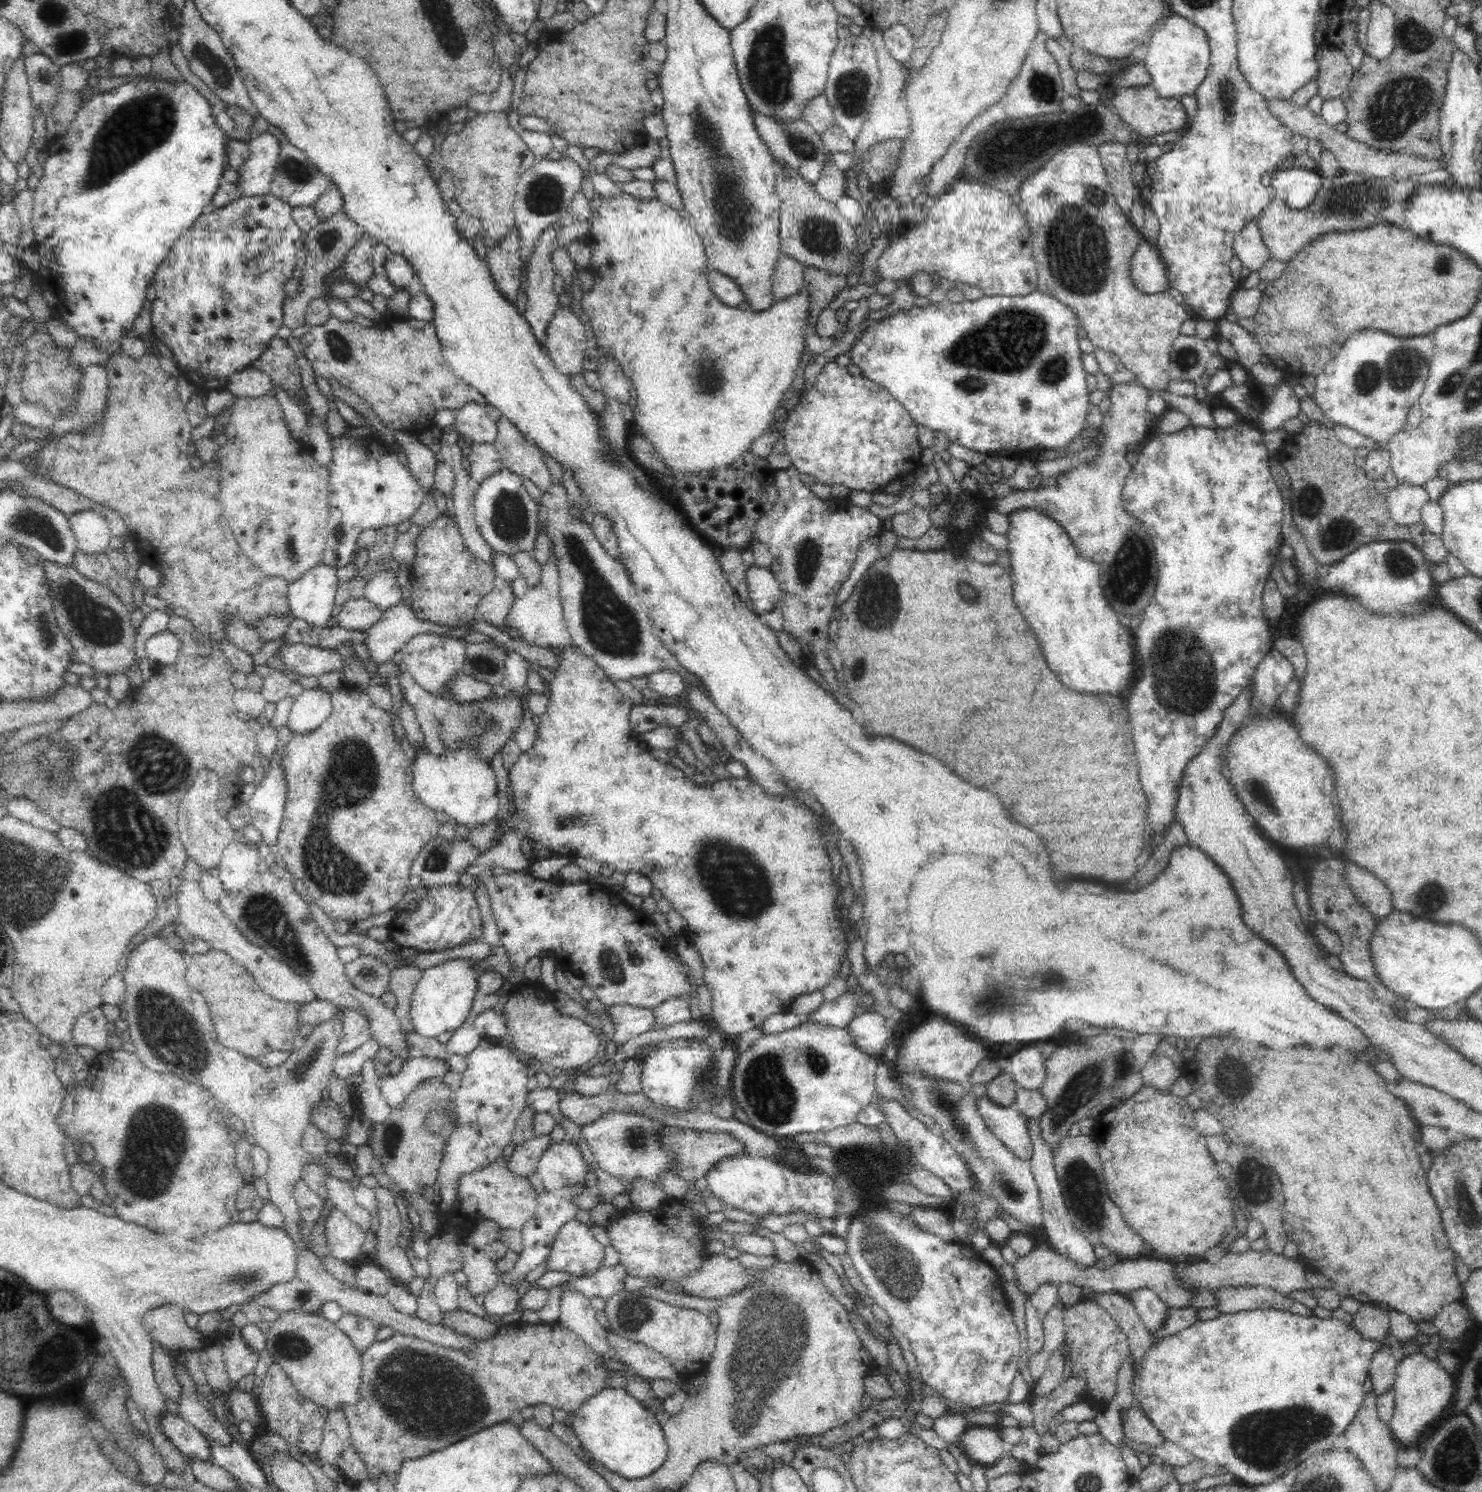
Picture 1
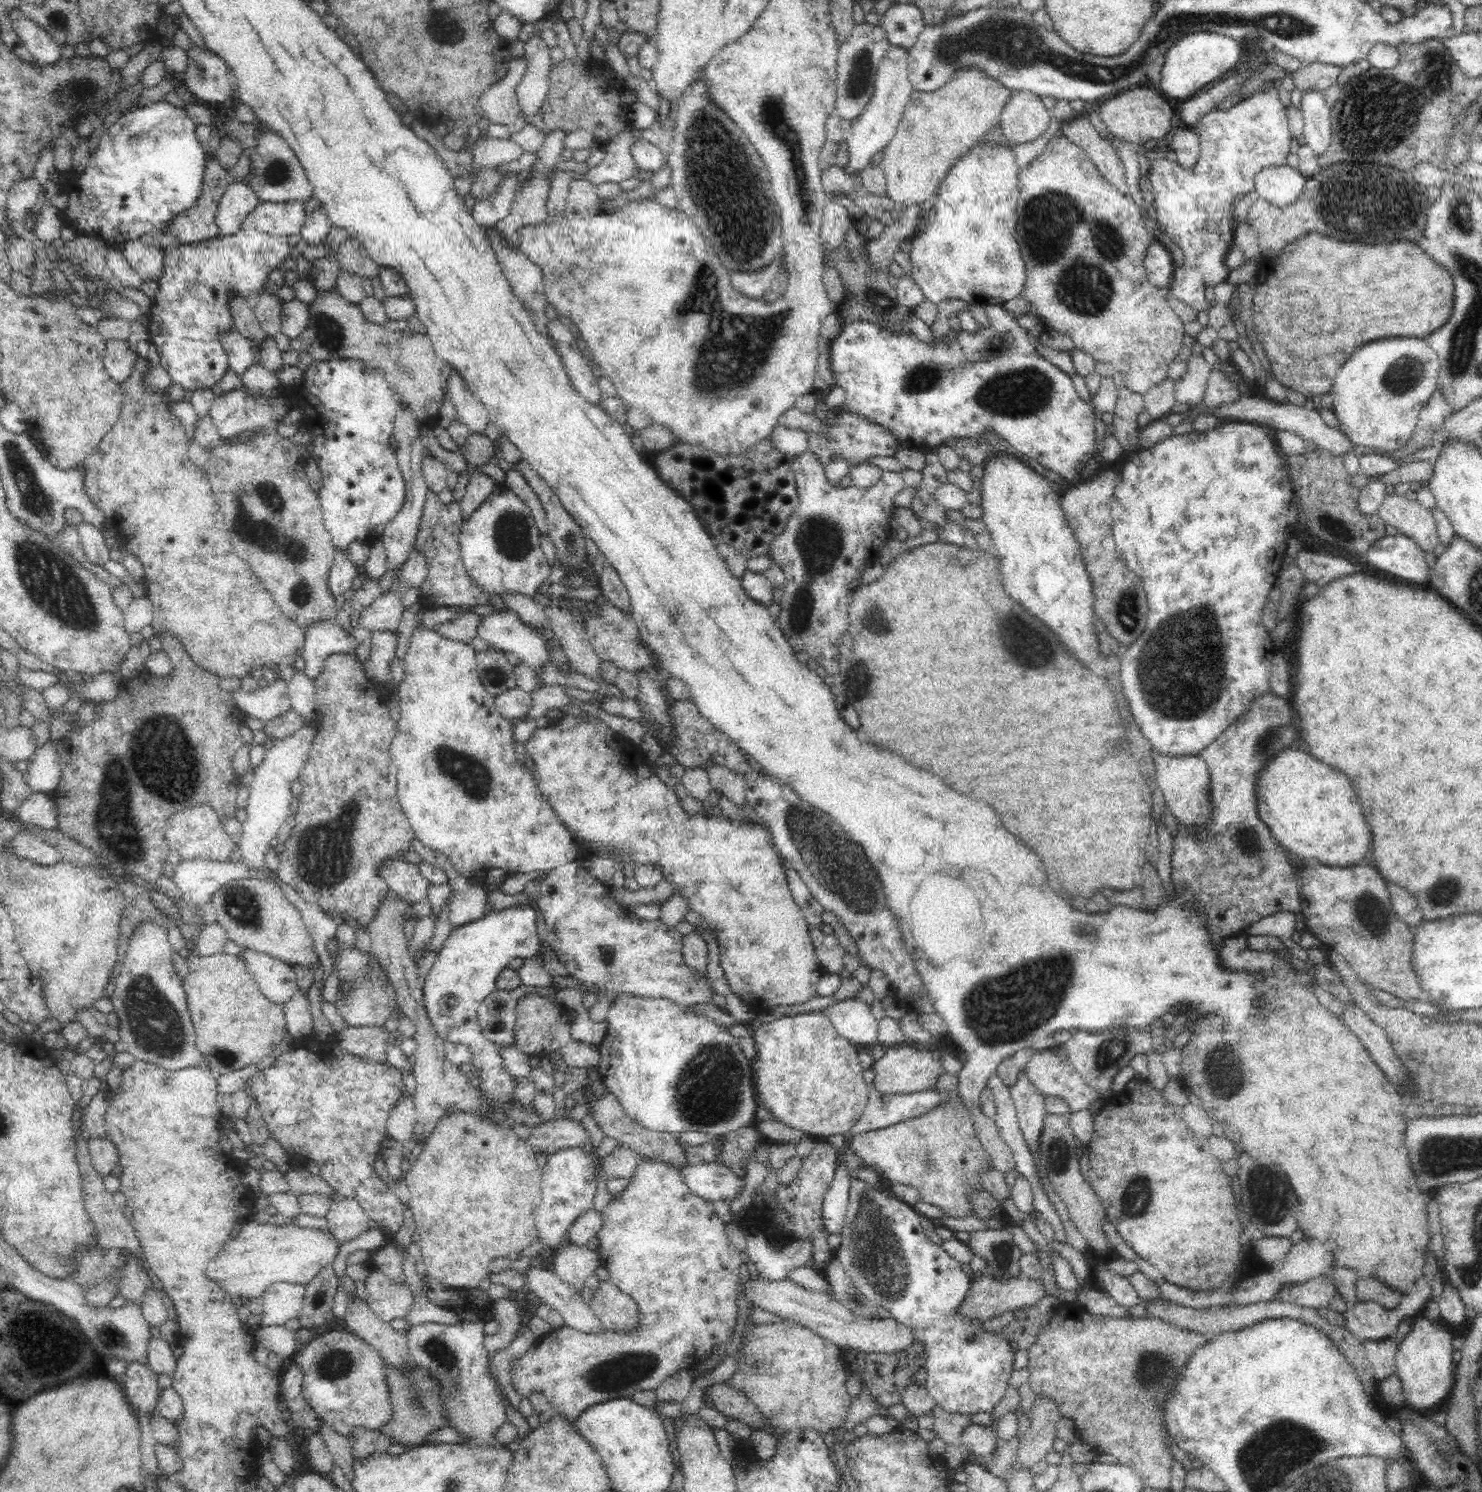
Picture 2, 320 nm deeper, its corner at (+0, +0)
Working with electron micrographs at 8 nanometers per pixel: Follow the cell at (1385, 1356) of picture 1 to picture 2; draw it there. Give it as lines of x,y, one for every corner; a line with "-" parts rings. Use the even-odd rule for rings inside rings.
1382,1338
1378,1341
1364,1341
1364,1350
1366,1351
1370,1365
1372,1365
1375,1378
1382,1381
1384,1378
1397,1374
1395,1354
1398,1345
1394,1340

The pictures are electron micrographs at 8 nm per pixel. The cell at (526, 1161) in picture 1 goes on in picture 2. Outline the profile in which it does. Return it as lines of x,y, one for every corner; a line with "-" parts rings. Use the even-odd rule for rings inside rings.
568,1118
552,1119
543,1125
532,1127
528,1142
536,1153
554,1154
556,1151
580,1147
590,1143
590,1133
580,1121

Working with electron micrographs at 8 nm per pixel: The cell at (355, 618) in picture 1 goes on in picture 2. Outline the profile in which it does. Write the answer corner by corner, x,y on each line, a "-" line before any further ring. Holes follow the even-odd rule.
384,593
376,597
373,603
359,614
359,624
370,632
374,630
394,632
400,624
403,612
404,606
397,593

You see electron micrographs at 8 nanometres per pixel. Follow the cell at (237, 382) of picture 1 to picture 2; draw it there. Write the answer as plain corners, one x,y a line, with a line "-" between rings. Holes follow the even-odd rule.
233,327
220,328
218,341
221,342
224,353
227,355
228,367
238,376
242,376
242,372
256,362
254,345

